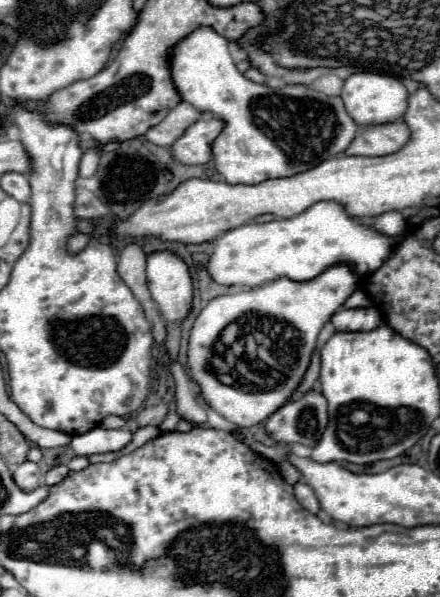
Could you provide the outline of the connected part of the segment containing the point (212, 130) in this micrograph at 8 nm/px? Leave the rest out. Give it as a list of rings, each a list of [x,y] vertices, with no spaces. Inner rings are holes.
[[[205,116],[191,124],[181,138],[171,144],[171,158],[179,164],[207,164],[211,160],[209,142],[221,132],[221,120]]]

